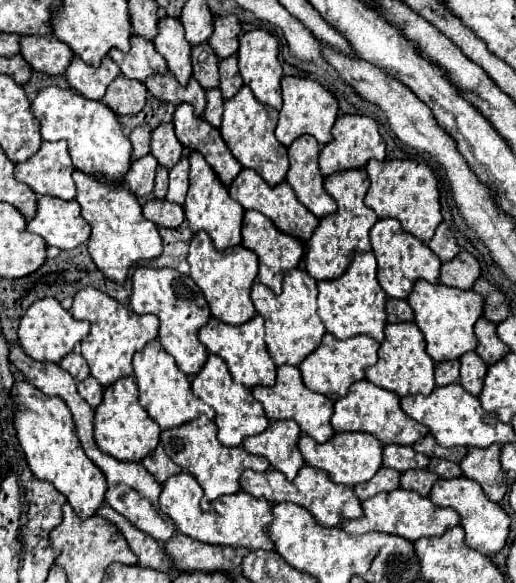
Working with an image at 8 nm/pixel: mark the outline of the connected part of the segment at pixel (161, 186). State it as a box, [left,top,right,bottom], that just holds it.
[154,165,168,199]

